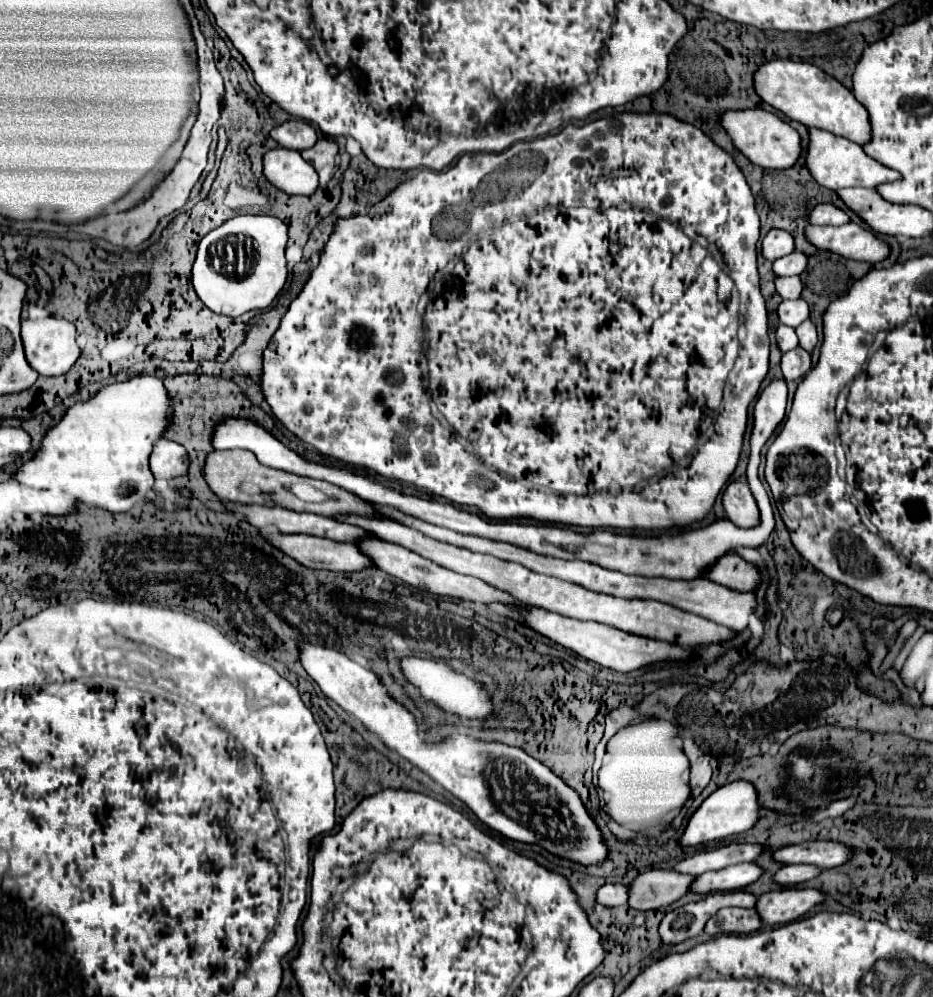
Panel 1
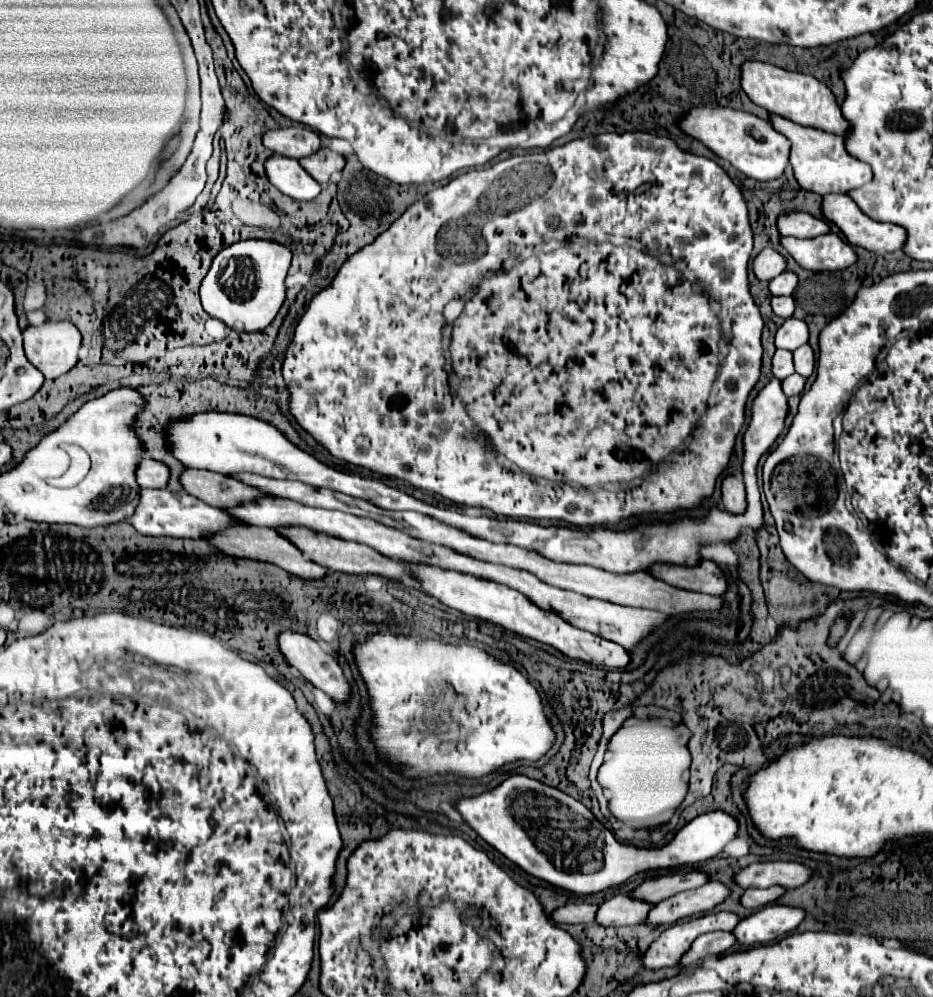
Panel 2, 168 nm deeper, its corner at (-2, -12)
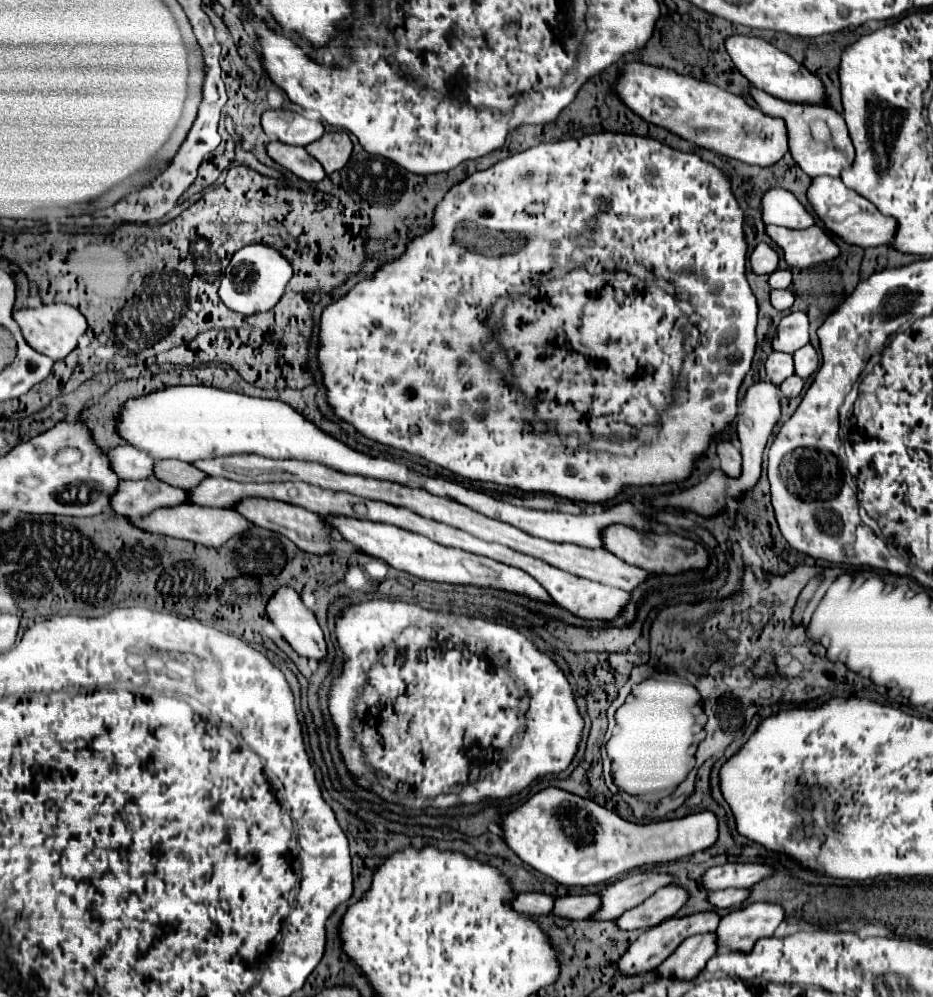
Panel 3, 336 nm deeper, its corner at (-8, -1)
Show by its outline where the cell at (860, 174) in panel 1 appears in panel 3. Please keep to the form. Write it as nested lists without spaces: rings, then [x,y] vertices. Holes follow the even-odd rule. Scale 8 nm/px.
[[[751,88],[751,96],[755,98],[757,106],[769,114],[769,116],[777,116],[777,118],[785,118],[787,124],[787,132],[789,132],[789,152],[793,156],[793,160],[797,162],[797,166],[811,178],[817,176],[841,176],[841,172],[845,168],[849,168],[855,160],[855,150],[845,126],[845,120],[841,114],[837,114],[833,108],[825,108],[825,106],[805,106],[805,104],[791,104],[785,100],[779,100],[763,90]],[[813,120],[823,120],[827,122],[829,130],[831,130],[831,144],[827,142],[817,142],[811,134],[811,122]]]

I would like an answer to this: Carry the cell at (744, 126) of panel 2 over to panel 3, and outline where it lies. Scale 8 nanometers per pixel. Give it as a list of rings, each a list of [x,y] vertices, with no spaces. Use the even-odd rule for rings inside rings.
[[[625,64],[617,84],[617,96],[643,120],[671,130],[703,148],[753,166],[773,166],[789,152],[787,128],[781,118],[763,114],[749,106],[741,96],[721,90],[713,84],[681,76],[673,70],[647,64]]]

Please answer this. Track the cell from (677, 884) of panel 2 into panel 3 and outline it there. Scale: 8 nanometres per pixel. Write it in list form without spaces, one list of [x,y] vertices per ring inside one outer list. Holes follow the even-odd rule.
[[[645,870],[639,874],[627,876],[599,892],[603,904],[601,904],[601,910],[593,918],[595,920],[615,920],[619,918],[619,914],[639,906],[639,902],[645,902],[645,898],[649,898],[651,894],[655,894],[655,890],[667,884],[675,884],[673,874]]]

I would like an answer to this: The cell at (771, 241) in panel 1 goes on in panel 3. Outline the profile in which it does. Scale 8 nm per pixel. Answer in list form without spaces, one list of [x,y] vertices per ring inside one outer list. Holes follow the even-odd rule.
[[[763,242],[763,244],[757,244],[749,262],[751,262],[751,270],[755,274],[771,274],[773,270],[777,270],[779,254],[775,252],[775,248],[771,244]]]

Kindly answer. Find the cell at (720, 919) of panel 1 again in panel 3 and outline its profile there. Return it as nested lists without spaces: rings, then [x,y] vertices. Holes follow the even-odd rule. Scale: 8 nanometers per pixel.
[[[715,932],[711,934],[697,934],[687,938],[683,946],[679,946],[671,958],[667,958],[657,970],[663,978],[681,978],[693,980],[707,964],[711,956],[719,950],[719,938]]]

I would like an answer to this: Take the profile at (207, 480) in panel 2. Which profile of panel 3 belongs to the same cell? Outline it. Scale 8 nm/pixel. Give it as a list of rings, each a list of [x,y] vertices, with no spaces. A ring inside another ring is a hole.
[[[159,460],[155,464],[155,476],[159,480],[171,484],[171,486],[193,490],[209,474],[203,474],[203,470],[195,468],[189,462],[181,462],[181,460]]]

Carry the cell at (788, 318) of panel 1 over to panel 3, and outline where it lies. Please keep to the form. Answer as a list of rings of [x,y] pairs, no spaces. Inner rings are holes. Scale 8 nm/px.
[[[805,312],[787,314],[777,326],[777,334],[773,338],[773,350],[793,354],[795,350],[799,350],[809,342],[807,330],[809,330],[809,318]]]

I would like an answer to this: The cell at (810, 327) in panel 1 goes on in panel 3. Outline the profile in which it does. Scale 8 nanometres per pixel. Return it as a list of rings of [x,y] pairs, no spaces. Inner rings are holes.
[[[811,344],[799,348],[793,354],[793,358],[795,358],[795,374],[801,378],[809,378],[819,368],[819,354]]]

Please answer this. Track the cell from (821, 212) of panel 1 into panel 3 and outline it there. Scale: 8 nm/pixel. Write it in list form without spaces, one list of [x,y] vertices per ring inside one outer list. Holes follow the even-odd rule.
[[[773,188],[763,196],[763,222],[785,228],[807,228],[815,224],[815,216],[795,198],[795,194]]]

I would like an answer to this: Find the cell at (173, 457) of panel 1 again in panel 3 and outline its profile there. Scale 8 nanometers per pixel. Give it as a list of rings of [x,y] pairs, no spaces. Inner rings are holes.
[[[117,446],[109,452],[113,470],[123,480],[145,480],[151,478],[151,470],[155,468],[155,460],[143,450],[135,450],[133,446]]]

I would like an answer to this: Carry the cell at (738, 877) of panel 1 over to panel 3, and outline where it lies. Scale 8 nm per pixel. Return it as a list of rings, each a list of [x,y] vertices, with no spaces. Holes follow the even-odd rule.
[[[665,886],[657,890],[643,904],[635,906],[635,910],[627,910],[621,918],[617,918],[619,928],[635,930],[635,928],[651,928],[669,920],[677,914],[679,908],[689,900],[689,890],[683,886]]]

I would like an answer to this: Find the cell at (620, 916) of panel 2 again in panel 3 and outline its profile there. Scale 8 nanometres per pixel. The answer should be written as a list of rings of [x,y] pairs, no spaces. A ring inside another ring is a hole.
[[[583,894],[583,896],[563,896],[555,900],[555,914],[571,920],[587,920],[591,914],[599,910],[599,896],[597,894]]]

